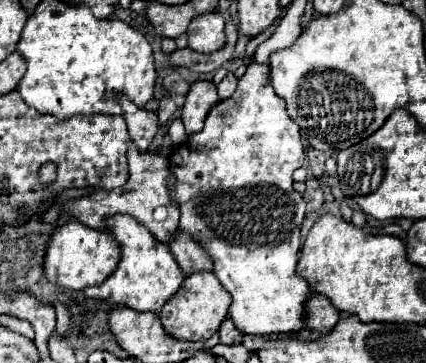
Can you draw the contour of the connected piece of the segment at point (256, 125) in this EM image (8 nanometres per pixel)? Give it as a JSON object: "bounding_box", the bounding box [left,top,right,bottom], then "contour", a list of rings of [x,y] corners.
{"bounding_box":[169,63,311,335],"contour":[[[251,63],[247,65],[247,73],[239,79],[239,85],[237,85],[237,91],[225,99],[225,101],[219,101],[207,115],[205,119],[205,127],[203,131],[195,133],[189,137],[187,141],[187,147],[179,147],[171,153],[169,157],[169,163],[171,163],[171,177],[175,181],[169,181],[169,189],[171,189],[171,197],[173,201],[179,203],[181,207],[181,221],[179,221],[179,229],[193,235],[195,241],[199,241],[203,245],[203,249],[211,255],[213,259],[213,265],[215,265],[215,275],[217,279],[223,283],[223,287],[231,293],[233,297],[233,303],[231,303],[231,309],[229,309],[229,317],[233,319],[235,327],[241,331],[241,333],[247,333],[247,335],[269,335],[269,333],[297,333],[301,329],[305,329],[305,319],[307,319],[307,311],[305,311],[305,305],[307,305],[307,299],[311,295],[311,289],[307,285],[307,281],[303,277],[299,277],[295,273],[295,267],[297,267],[297,259],[299,259],[299,249],[301,249],[301,223],[305,219],[305,201],[303,197],[293,189],[293,171],[299,169],[305,161],[305,151],[303,151],[303,143],[301,143],[301,133],[299,133],[299,127],[297,123],[287,115],[287,107],[285,107],[285,101],[275,93],[271,81],[269,81],[269,65],[259,65],[259,63]]]}

